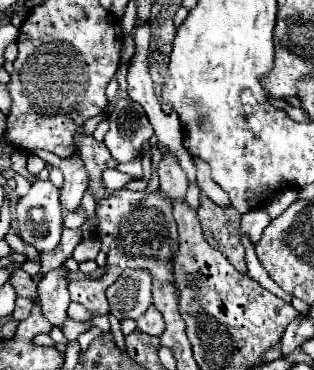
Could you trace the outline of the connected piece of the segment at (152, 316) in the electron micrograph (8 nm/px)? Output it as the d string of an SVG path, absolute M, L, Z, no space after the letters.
M150 307L140 319L138 319L138 329L148 333L148 335L162 335L164 331L164 319L162 313L156 307Z

